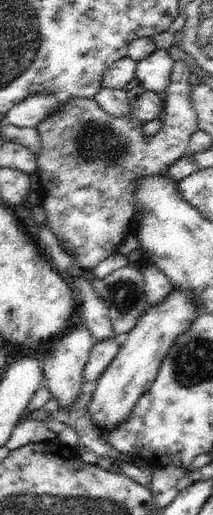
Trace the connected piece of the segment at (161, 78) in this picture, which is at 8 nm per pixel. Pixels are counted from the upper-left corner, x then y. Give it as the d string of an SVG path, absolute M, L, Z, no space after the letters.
M159 49L151 57L139 62L137 79L145 89L167 94L176 65L177 62L169 51Z

